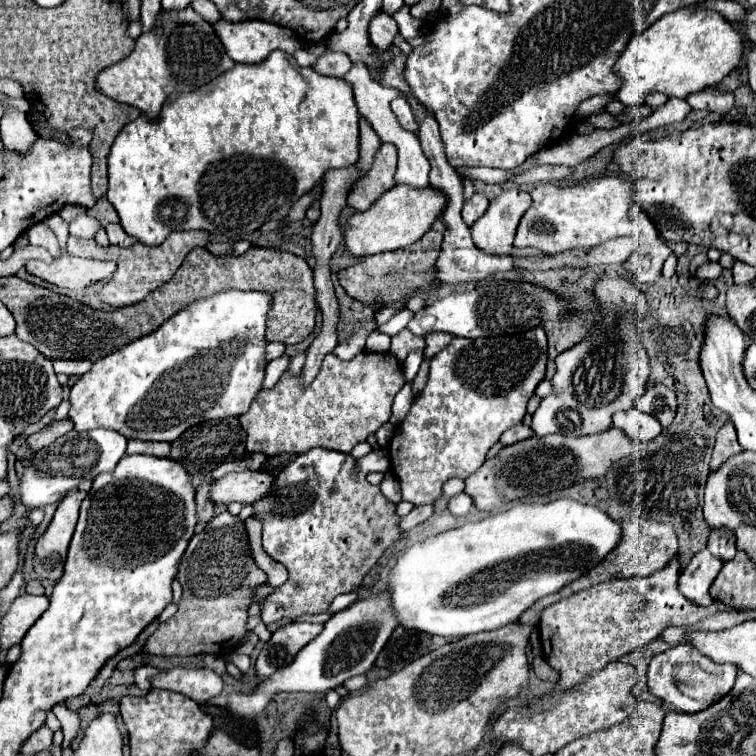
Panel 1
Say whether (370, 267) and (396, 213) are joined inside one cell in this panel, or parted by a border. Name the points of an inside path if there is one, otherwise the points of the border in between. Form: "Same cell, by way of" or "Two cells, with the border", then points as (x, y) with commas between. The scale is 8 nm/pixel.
Two cells, with the border (360, 259), (383, 252), (407, 248), (407, 246), (414, 244), (419, 238), (422, 238), (425, 232), (433, 225), (433, 222), (439, 219)

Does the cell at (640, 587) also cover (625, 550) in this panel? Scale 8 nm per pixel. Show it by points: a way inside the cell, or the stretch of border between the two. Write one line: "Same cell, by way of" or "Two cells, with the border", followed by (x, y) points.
Two cells, with the border (560, 600), (607, 580), (632, 578), (633, 576), (650, 576), (653, 572), (666, 566), (678, 555)

